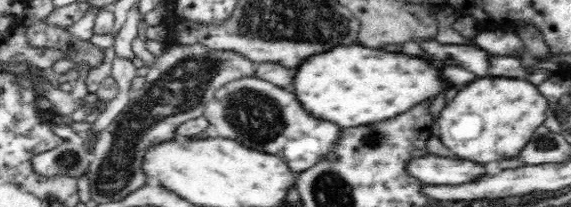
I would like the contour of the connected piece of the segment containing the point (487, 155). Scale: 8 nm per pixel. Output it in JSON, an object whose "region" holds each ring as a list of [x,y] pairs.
{"region":[[[495,77],[478,78],[462,89],[437,120],[442,144],[452,151],[452,157],[486,165],[494,161],[519,157],[532,135],[544,123],[548,107],[546,98],[532,83]]]}

